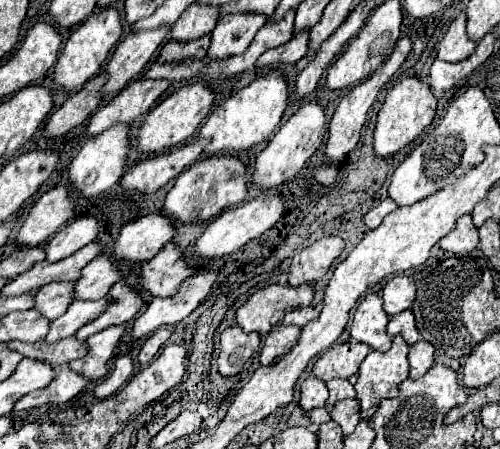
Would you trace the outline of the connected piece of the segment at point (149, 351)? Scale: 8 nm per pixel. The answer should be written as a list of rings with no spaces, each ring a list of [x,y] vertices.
[[[166,328],[156,330],[156,332],[144,342],[144,346],[140,348],[138,362],[140,362],[140,364],[148,364],[148,362],[160,352],[160,348],[168,342],[168,338],[170,338],[170,330],[166,330]]]

